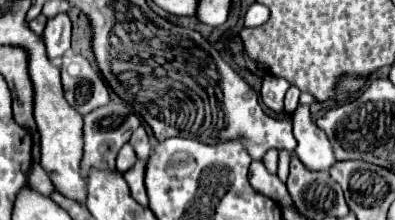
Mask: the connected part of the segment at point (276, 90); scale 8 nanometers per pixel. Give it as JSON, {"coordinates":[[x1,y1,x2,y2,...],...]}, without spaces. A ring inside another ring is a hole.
{"coordinates":[[272,74,264,75,262,83,260,83,260,97,262,97,264,105,270,107,272,111,282,113,282,101,290,86,286,79,274,77]]}

